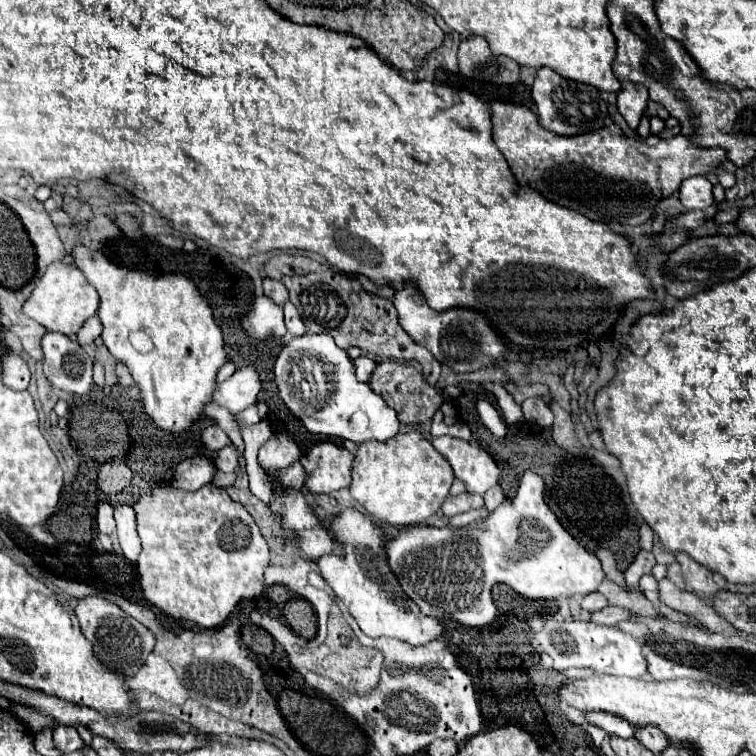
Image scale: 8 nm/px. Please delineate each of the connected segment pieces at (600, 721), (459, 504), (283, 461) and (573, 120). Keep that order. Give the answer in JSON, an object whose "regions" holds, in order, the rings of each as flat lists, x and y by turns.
{"regions":[[[586,712,586,716,596,726,604,728,610,736,620,736,620,738,634,737,634,728,626,720,614,716,614,714,608,714,608,712]],[[460,494,460,496,448,496,446,502,442,504,442,514,456,516,462,512,468,512,472,508,484,508,484,498,478,494]],[[272,434,258,452,260,466,264,470,280,470,300,458,300,448,288,434]],[[540,68,532,86,532,98,538,108,540,124,560,136,574,136,582,132,592,132,606,126,608,108,600,90,588,84,580,84,556,74,550,68]]]}

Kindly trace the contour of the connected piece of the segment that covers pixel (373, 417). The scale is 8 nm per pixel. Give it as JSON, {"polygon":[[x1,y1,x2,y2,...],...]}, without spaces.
{"polygon":[[306,334,294,338,282,348,274,366,274,374,282,400,290,412,304,422,308,432,362,444,366,440,388,440,400,430,396,412,386,406,368,384,356,380,352,360,348,358,346,350,334,344,332,336]]}

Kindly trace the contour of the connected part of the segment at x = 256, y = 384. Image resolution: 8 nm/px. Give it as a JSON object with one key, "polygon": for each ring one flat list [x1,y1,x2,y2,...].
{"polygon":[[244,366,218,386,214,402,226,406,232,414,240,414,242,410,246,410,256,402,260,388,262,382,258,372,252,366]]}

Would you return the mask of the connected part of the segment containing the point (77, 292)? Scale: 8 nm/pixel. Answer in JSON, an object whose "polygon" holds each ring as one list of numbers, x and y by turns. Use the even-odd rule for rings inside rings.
{"polygon":[[56,260,48,266,44,276,38,280,32,296,24,304,24,314,34,318,38,324,42,324,50,332,60,332,66,336,76,334,82,324,98,312,100,296,96,288,86,280,80,268,76,268,74,262,62,262]]}

